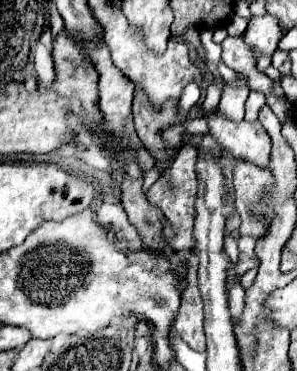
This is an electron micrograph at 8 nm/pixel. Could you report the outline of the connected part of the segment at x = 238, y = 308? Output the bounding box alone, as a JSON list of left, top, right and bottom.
[229,282,245,320]

